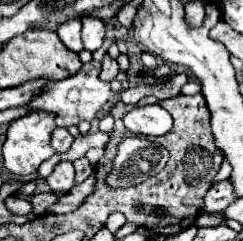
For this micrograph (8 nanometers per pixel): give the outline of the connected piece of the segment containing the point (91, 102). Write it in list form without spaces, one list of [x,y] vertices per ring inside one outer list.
[[[92,60],[88,64],[84,64],[80,68],[78,74],[66,78],[66,80],[58,80],[58,82],[50,82],[42,88],[42,92],[38,96],[34,96],[30,102],[28,102],[28,108],[30,112],[34,110],[48,110],[48,112],[54,112],[56,114],[56,124],[58,126],[72,126],[72,124],[78,124],[82,120],[94,120],[96,114],[102,110],[102,106],[114,98],[120,98],[124,104],[136,104],[140,98],[144,96],[158,96],[160,100],[162,98],[170,98],[170,96],[178,96],[180,94],[180,88],[186,84],[188,76],[184,72],[180,74],[174,74],[168,84],[164,88],[156,88],[156,86],[138,86],[138,88],[130,88],[130,90],[122,90],[122,92],[112,92],[110,84],[100,80],[100,62]]]

